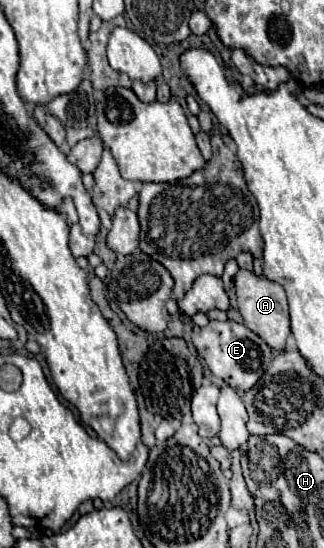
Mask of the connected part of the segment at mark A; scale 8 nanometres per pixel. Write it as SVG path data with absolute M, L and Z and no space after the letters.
M240 270L234 278L236 298L238 298L238 310L244 318L244 326L248 326L252 332L256 332L272 350L282 352L286 346L286 338L290 336L290 318L288 318L288 298L280 284L270 282L266 278L258 278L254 272Z

